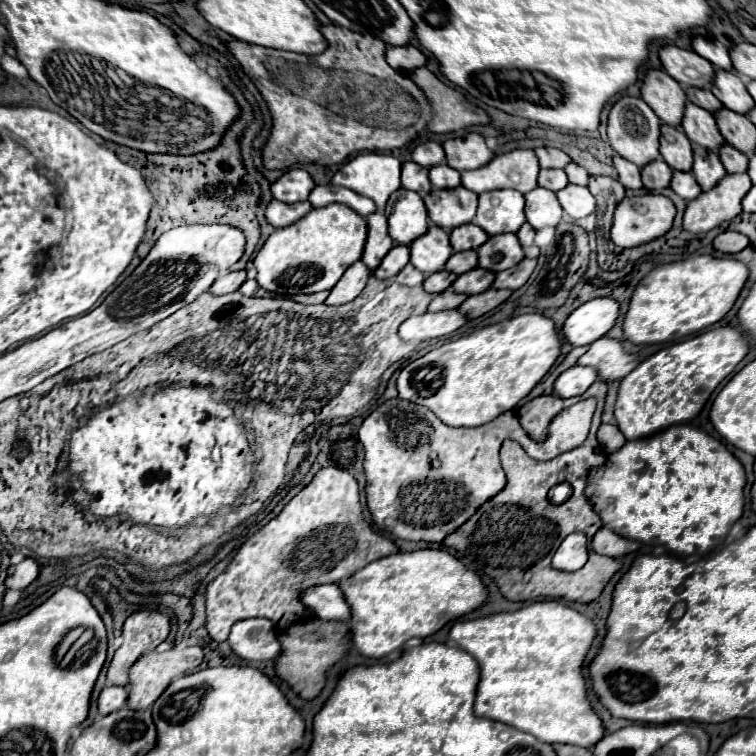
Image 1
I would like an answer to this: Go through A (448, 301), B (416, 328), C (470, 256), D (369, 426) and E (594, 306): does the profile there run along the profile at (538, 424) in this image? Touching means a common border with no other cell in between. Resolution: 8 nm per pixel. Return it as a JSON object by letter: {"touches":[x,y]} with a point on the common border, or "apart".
{"A":"apart","B":"apart","C":"apart","D":{"touches":[547,427]},"E":"apart"}

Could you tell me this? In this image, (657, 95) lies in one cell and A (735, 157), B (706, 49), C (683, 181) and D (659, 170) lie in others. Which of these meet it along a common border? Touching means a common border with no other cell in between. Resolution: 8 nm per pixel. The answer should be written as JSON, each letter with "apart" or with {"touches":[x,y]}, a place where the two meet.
{"A":"apart","B":"apart","C":"apart","D":"apart"}

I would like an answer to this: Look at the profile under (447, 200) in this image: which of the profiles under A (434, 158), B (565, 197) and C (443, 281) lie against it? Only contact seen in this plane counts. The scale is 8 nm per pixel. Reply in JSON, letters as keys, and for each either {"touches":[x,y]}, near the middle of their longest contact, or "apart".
{"A":"apart","B":"apart","C":"apart"}

